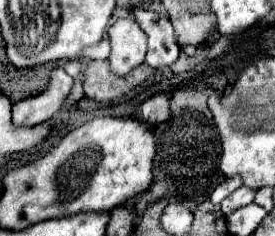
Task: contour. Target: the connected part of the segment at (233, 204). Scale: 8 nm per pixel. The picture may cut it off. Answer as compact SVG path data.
M239 187L237 191L233 191L229 197L225 197L221 201L221 211L225 215L231 215L233 211L237 211L239 207L245 207L249 203L253 203L253 197L255 197L255 191L251 191L249 187Z

